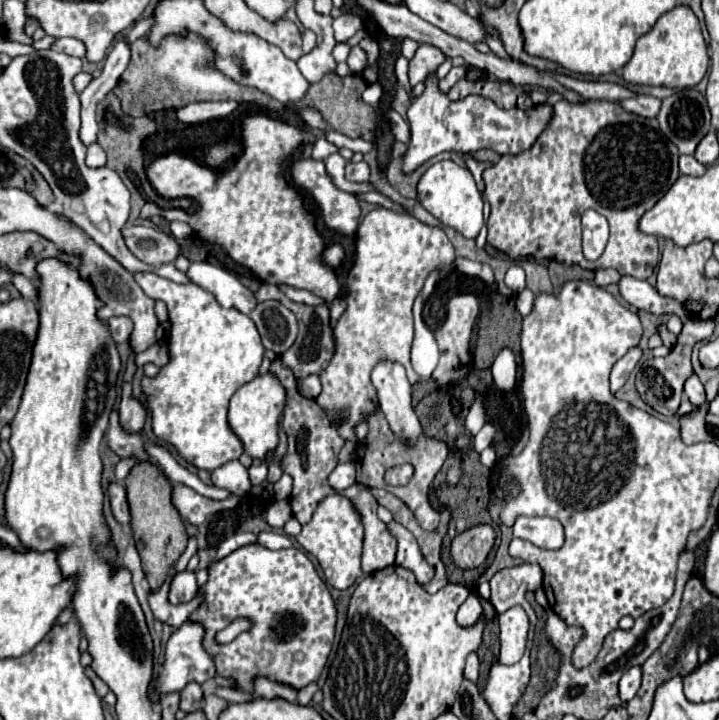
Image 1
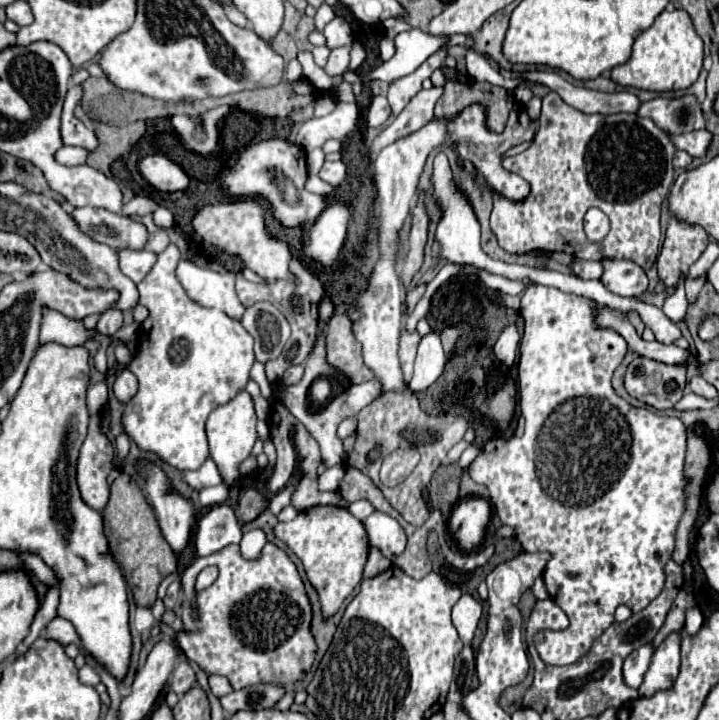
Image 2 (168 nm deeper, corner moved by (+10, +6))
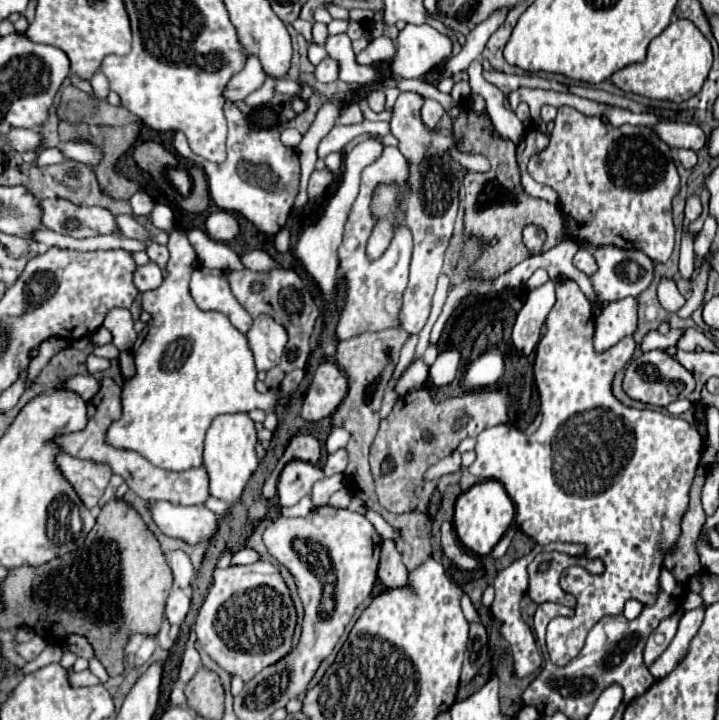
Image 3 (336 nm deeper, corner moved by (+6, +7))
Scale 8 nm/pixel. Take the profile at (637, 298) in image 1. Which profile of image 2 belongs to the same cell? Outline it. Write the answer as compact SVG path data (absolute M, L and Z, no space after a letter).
M606 259L602 261L602 265L604 265L602 283L612 293L624 297L638 297L648 289L648 277L634 261Z

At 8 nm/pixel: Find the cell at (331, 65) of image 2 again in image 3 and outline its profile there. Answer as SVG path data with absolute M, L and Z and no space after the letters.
M324 58L316 68L314 68L314 78L322 84L338 80L338 66L334 66L332 58Z

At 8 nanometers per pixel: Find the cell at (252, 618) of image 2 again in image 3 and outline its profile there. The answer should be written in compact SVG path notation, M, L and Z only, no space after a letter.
M270 562L214 570L214 582L198 612L198 642L206 654L244 682L292 650L296 610L290 592Z

